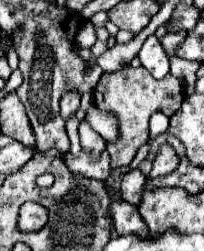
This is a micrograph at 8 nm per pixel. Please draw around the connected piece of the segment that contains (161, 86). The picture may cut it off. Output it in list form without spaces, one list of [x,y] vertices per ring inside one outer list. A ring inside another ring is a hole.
[[[125,66],[123,70],[103,74],[97,88],[95,88],[93,102],[101,110],[113,110],[119,118],[119,124],[121,124],[121,138],[115,144],[107,144],[107,152],[111,154],[111,168],[129,166],[135,152],[139,150],[139,146],[143,146],[149,140],[151,114],[157,110],[163,110],[167,116],[171,116],[183,104],[183,98],[185,98],[183,86],[171,74],[167,74],[161,80],[155,80],[149,74],[149,70],[145,70],[143,66],[139,66],[139,68]]]

